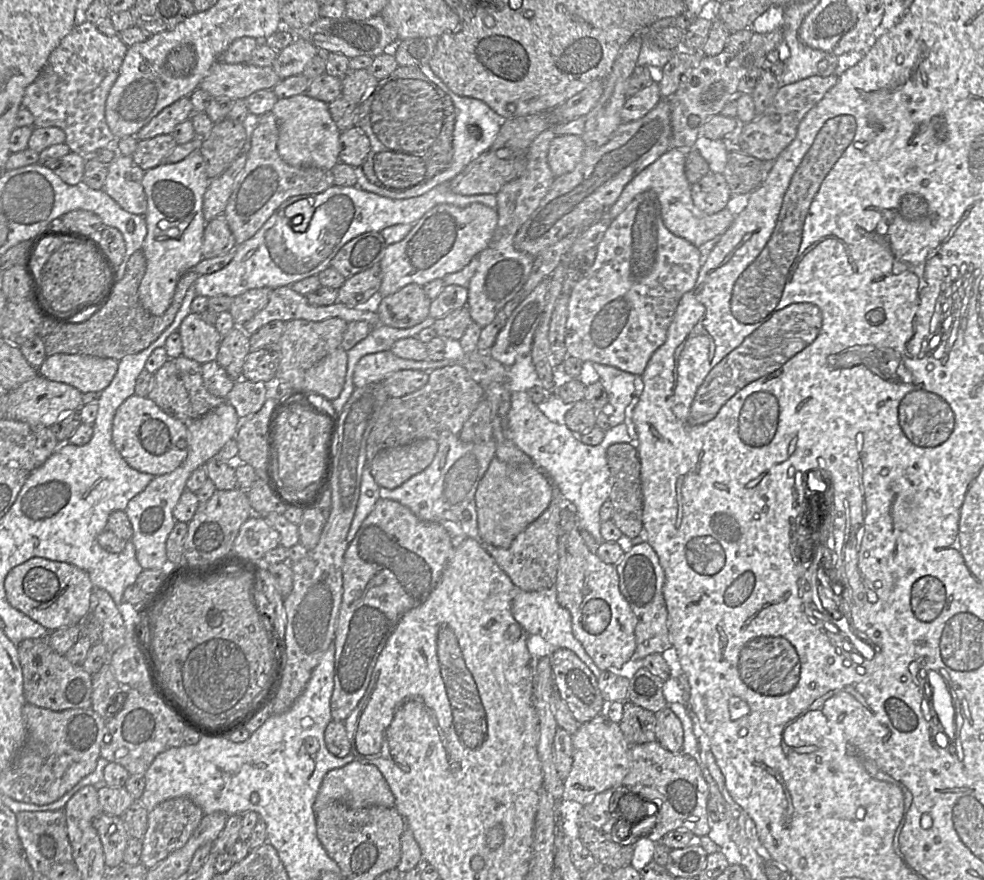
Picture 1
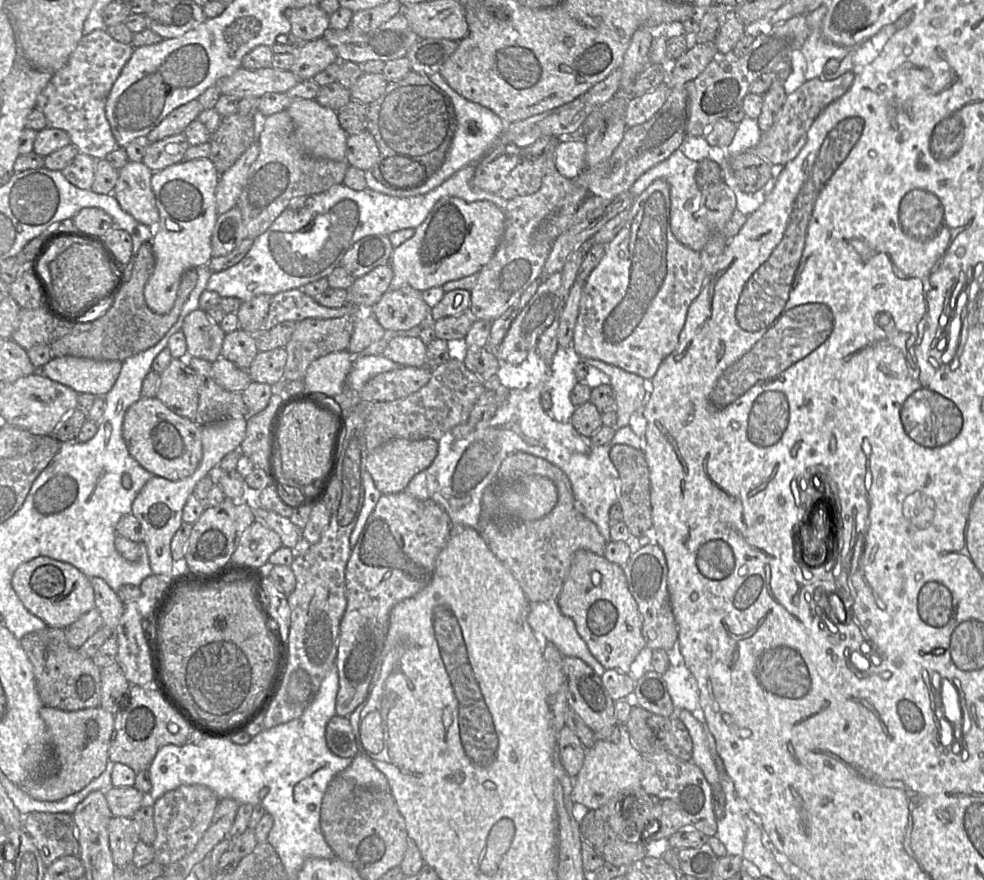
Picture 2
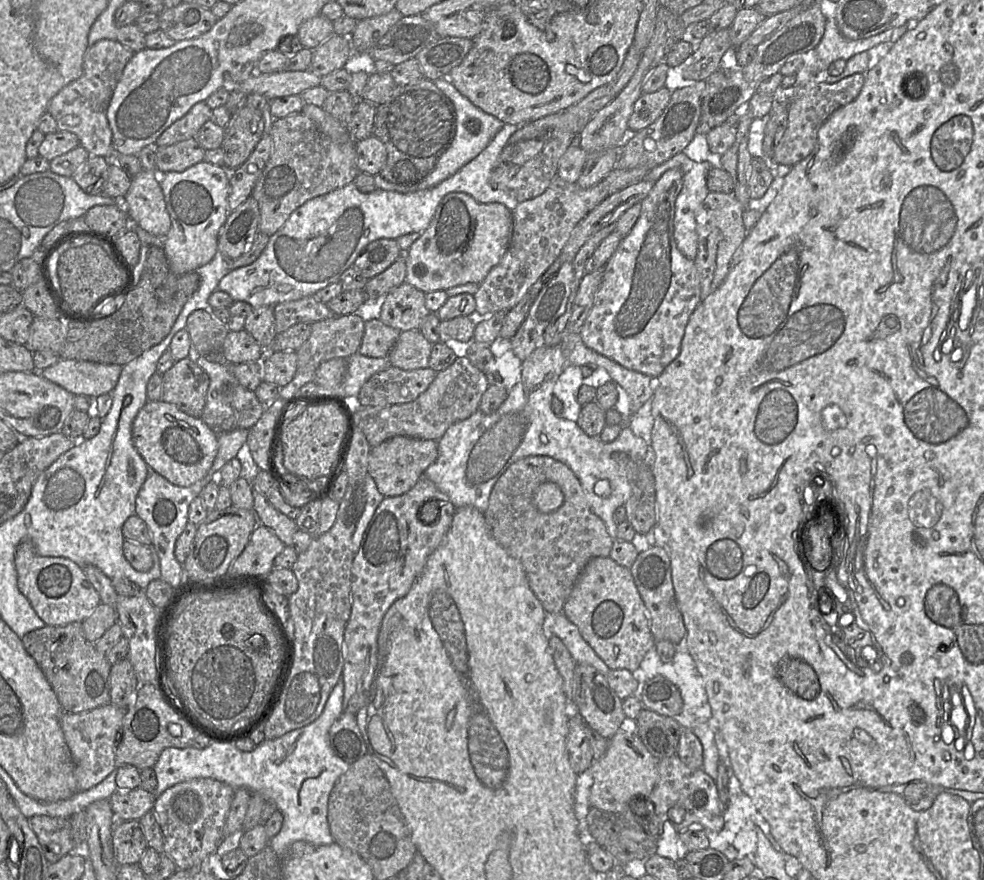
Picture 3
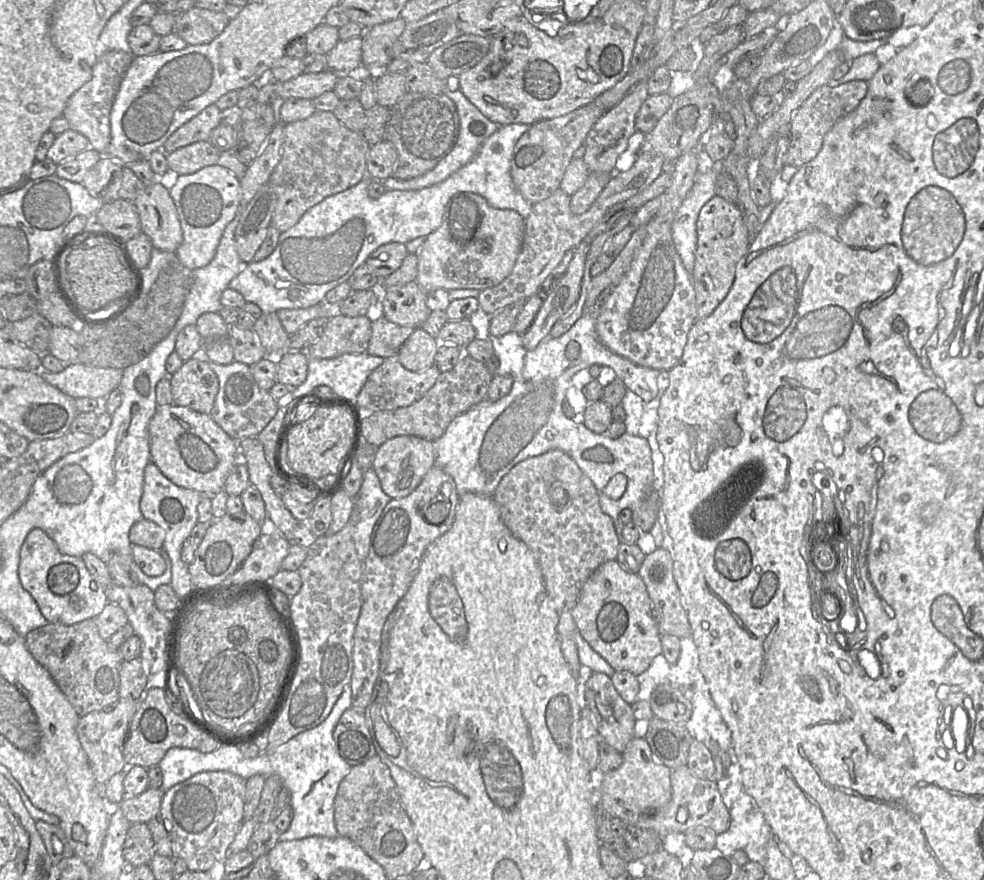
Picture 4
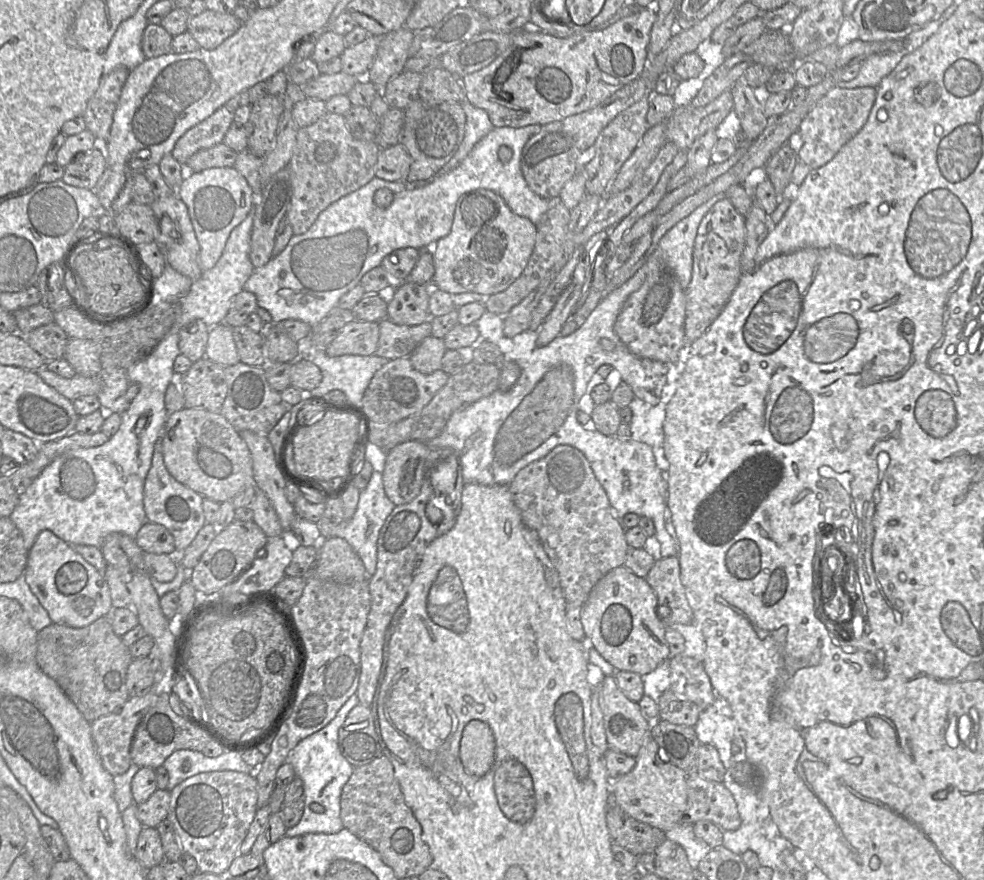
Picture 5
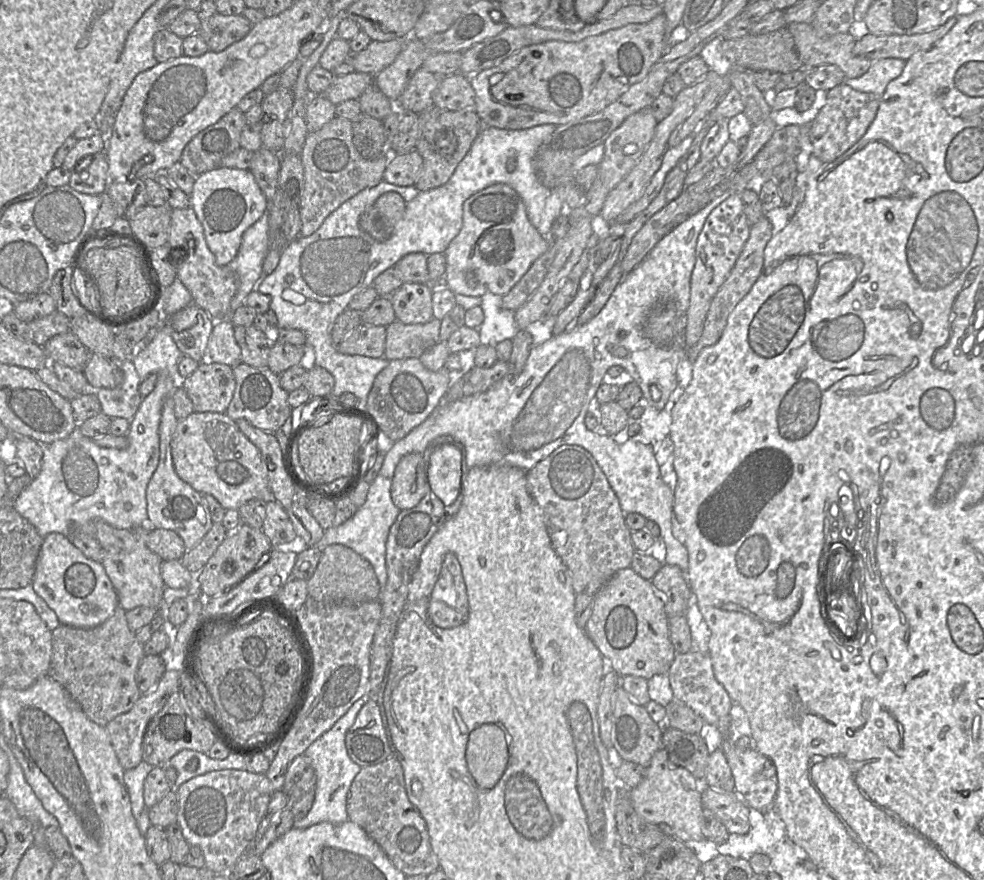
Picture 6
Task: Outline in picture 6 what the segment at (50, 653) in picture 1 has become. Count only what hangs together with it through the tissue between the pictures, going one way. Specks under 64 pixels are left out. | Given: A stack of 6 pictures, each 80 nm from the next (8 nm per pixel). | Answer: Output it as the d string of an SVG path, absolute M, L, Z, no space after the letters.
M118 606L111 617L94 628L61 624L52 630L52 658L48 675L69 692L90 720L105 727L118 715L128 712L142 695L136 683L136 672L144 656L143 644L128 626L126 610Z

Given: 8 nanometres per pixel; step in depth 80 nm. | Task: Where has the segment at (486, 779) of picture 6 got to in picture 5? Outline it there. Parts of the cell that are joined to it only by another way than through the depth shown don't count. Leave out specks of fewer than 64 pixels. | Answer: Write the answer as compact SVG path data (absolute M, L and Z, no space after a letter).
M472 720L465 726L460 741L460 758L470 774L482 777L491 769L495 748L495 738L487 723Z

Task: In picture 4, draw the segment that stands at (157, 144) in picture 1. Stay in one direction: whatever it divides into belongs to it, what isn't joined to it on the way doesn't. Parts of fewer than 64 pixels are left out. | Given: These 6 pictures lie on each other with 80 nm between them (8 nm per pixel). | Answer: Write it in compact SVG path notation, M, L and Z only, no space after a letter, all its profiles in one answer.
M199 141L167 154L169 169L179 175L193 174L217 164L221 151L208 141Z

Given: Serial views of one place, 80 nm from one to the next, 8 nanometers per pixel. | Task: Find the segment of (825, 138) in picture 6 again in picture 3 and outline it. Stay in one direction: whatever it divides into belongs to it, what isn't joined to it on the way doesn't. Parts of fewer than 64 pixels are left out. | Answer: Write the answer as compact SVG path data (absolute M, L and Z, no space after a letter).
M856 73L836 83L814 82L798 89L793 100L788 100L788 122L784 135L775 145L771 162L773 165L793 167L811 154L817 144L817 135L822 124L838 108L852 102L860 93L865 74Z

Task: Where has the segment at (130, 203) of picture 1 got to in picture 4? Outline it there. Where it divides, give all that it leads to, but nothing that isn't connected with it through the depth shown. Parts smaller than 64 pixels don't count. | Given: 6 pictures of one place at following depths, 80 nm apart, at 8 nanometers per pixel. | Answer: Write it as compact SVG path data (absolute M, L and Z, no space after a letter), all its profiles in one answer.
M159 181L146 186L145 191L133 202L136 206L142 232L145 233L155 248L175 252L183 240L183 233L174 201L168 189Z

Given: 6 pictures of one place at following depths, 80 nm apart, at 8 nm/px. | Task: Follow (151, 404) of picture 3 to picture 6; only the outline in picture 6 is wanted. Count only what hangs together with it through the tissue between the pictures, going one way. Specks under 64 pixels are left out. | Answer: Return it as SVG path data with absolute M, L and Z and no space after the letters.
M194 411L178 420L171 440L171 454L179 478L199 493L213 496L226 510L238 510L253 499L264 503L274 500L259 450L225 413Z

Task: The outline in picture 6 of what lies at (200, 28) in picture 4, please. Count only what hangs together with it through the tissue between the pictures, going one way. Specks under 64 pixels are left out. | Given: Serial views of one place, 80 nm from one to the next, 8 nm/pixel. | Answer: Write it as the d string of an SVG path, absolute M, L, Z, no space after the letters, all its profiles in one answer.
M219 12L202 20L199 35L210 51L220 52L243 39L253 24L241 15L224 15Z

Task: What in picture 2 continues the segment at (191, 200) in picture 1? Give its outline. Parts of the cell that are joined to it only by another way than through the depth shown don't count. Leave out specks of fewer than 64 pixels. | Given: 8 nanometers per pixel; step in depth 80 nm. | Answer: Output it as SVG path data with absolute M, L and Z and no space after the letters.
M209 158L182 161L152 175L151 186L160 220L152 239L155 267L145 285L144 298L157 314L166 314L172 309L183 274L206 266L212 258L211 237L219 216L215 197L219 177Z

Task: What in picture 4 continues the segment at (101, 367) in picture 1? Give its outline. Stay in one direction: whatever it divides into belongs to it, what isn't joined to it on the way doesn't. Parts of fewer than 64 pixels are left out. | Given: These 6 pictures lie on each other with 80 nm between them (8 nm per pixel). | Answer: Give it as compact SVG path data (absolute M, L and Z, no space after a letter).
M74 363L67 365L61 372L40 371L40 375L47 383L73 399L93 398L102 404L109 393L118 389L123 370Z

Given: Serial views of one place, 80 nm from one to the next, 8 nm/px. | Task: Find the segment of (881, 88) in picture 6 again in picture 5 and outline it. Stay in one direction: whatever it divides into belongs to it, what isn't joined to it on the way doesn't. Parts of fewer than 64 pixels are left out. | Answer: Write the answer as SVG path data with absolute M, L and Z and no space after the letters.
M906 49L901 53L894 54L872 54L863 60L858 75L849 81L838 81L836 87L858 88L870 86L876 88L881 80L890 74L902 57L906 54Z

